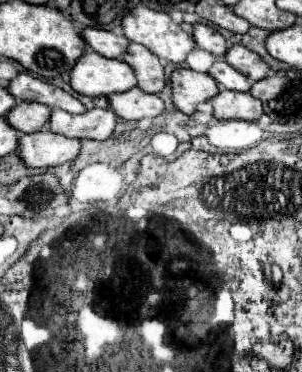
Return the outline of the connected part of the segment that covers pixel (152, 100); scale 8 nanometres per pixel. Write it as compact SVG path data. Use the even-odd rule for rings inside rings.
M133 87L123 93L113 93L109 95L109 101L111 101L111 109L115 111L115 115L129 119L129 121L157 117L165 111L165 105L159 95L149 95L141 91L139 87Z

